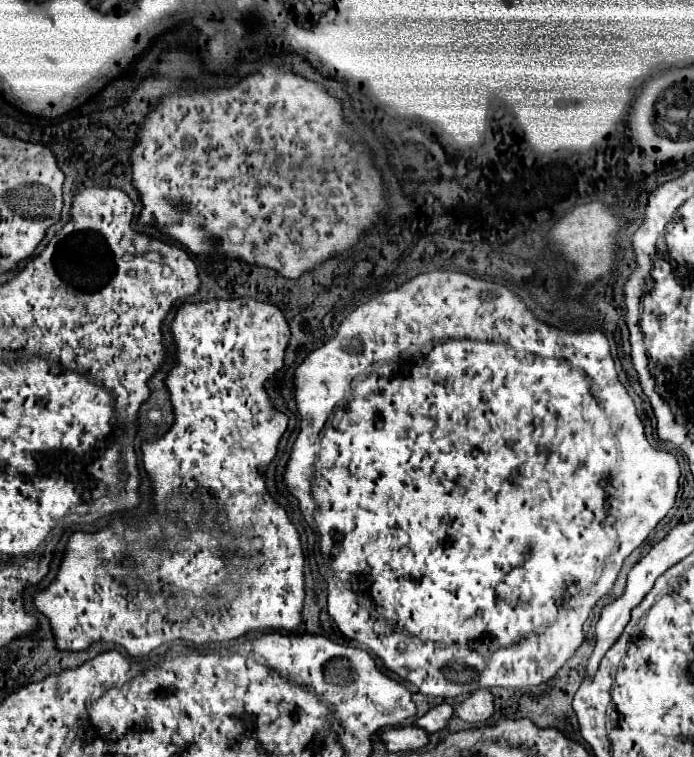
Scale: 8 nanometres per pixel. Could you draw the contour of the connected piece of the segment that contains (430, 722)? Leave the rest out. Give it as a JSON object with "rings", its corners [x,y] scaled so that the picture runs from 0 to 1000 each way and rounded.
{"rings":[[[634,929],[634,931],[622,934],[611,947],[605,947],[599,958],[611,960],[617,968],[628,968],[628,966],[637,966],[640,960],[646,960],[646,952],[651,945],[654,945],[654,934],[648,929]]]}

